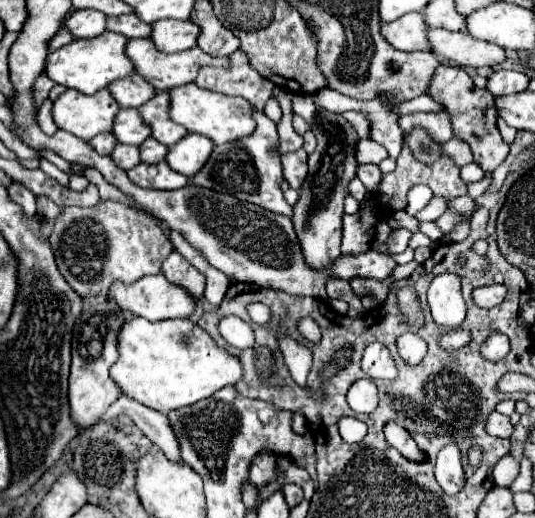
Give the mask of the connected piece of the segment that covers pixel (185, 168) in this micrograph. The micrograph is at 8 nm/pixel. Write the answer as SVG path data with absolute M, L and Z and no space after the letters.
M188 133L174 147L170 147L166 155L166 163L174 171L192 179L206 163L206 159L210 159L212 149L214 149L214 143L210 143L210 139L206 139L204 135Z

